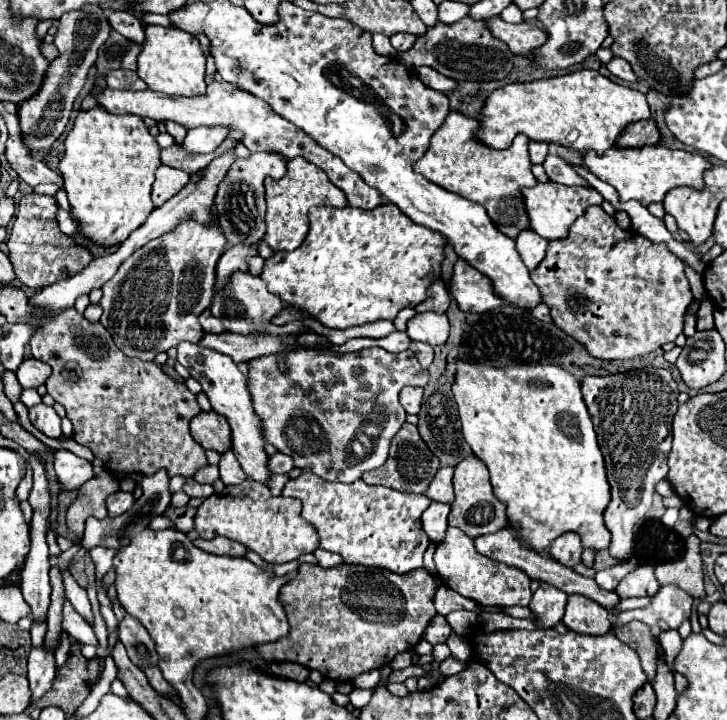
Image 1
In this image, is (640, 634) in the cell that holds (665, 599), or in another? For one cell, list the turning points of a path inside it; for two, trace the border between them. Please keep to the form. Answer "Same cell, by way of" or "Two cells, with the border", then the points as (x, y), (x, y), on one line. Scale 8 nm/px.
Two cells, with the border (615, 633), (617, 625), (624, 625), (625, 623), (633, 621), (643, 622), (644, 624), (647, 624), (655, 633)

